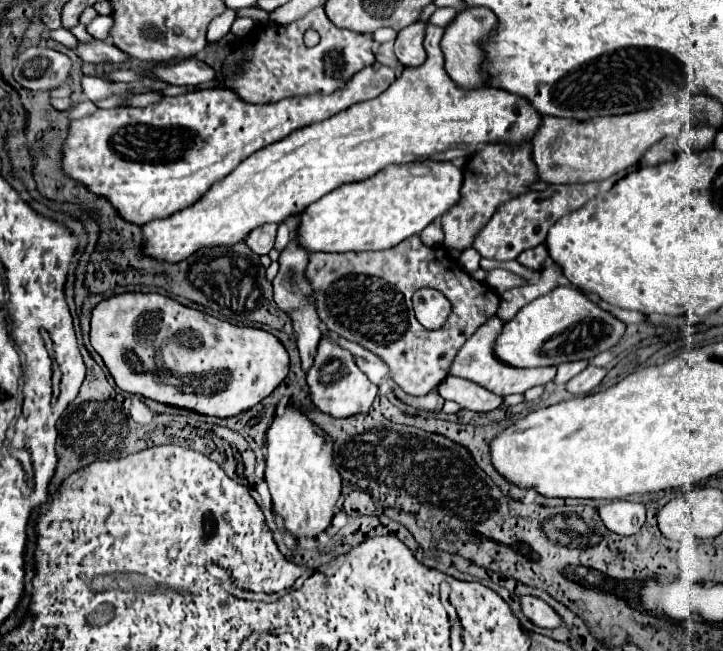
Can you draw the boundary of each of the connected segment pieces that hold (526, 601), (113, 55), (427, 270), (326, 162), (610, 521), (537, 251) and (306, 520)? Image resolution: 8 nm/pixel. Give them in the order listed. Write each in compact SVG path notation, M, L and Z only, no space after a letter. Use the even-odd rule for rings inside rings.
M521 596L521 608L523 608L523 614L529 620L533 620L537 626L557 628L557 626L563 624L563 618L547 602L543 602L541 598Z
M89 42L89 44L79 44L77 48L79 58L83 58L85 62L93 62L93 64L103 64L103 62L111 62L111 64L123 64L125 60L129 60L129 56L115 48L115 44L111 42Z
M411 236L393 248L377 252L313 252L309 256L307 276L313 284L313 296L317 300L321 322L337 336L353 340L383 358L391 368L393 380L407 394L413 396L423 396L431 392L447 378L447 368L451 368L455 352L459 352L469 336L497 312L501 302L499 296L485 282L479 282L471 274L467 274L453 256L447 256L441 246L425 246L419 236ZM425 286L441 290L451 300L452 312L446 323L437 330L425 330L411 312L411 296L415 294L415 290Z
M427 24L427 64L421 64L419 68L405 68L401 78L397 78L381 96L373 98L371 102L357 102L323 122L305 126L289 134L287 138L255 152L227 178L223 178L219 184L213 184L197 204L183 208L179 214L173 214L169 218L145 224L143 250L159 260L179 262L201 246L231 246L235 242L241 242L251 230L265 222L281 224L291 214L305 210L311 202L335 190L339 184L365 180L383 170L387 164L407 164L425 158L457 160L481 150L489 142L501 140L507 144L521 144L525 140L531 140L539 126L539 112L525 98L505 90L493 87L459 90L445 72L444 55L439 46L441 36L441 28Z
M613 500L599 506L599 516L603 524L617 534L629 536L639 532L645 522L645 506L631 500Z
M539 244L539 246L535 246L535 248L529 248L527 252L521 252L517 260L519 260L523 266L529 266L529 268L543 268L543 262L545 262L547 254L549 254L549 252L547 252L545 244Z
M285 406L281 416L279 414L273 416L273 422L267 430L265 462L267 462L265 480L269 484L273 508L283 516L285 528L293 536L315 536L321 530L325 530L331 524L335 502L341 496L341 476L333 464L333 440L319 426L311 424L311 420L307 420L307 416L303 416L303 412L299 412L299 408Z

